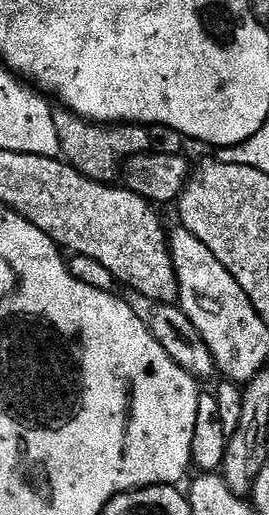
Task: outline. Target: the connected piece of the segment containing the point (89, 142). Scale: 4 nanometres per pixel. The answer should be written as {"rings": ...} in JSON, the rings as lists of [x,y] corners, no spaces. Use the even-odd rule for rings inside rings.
{"rings":[[[62,106],[56,107],[52,116],[53,123],[57,126],[60,157],[90,180],[114,181],[111,179],[120,175],[129,158],[151,151],[149,134],[142,124],[96,124]]]}

